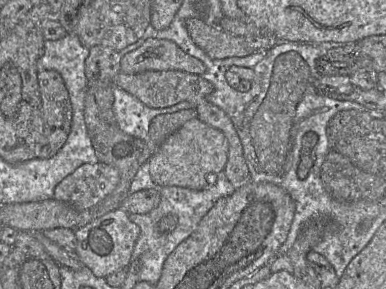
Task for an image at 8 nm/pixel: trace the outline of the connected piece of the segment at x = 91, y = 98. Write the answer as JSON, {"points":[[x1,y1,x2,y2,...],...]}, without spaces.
{"points":[[109,84,92,86,87,89,84,105,84,122,99,162,107,163,116,167,120,174,120,181,114,191,101,202,89,209,79,212,76,224,77,228,83,227,106,213,120,208,123,201,130,194,130,184,139,167,146,161,149,161,168,136,177,131,187,121,197,118,197,112,195,109,162,114,151,121,145,138,140,139,130,136,120,129,112,111,114,99,112,93,113,87,114,86,112,84]]}

